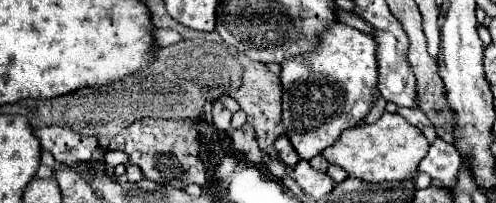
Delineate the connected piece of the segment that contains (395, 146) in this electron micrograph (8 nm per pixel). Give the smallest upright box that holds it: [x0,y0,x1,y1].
[321,112,427,182]

